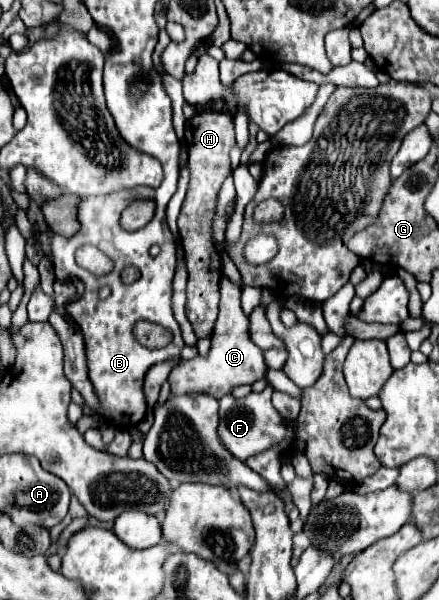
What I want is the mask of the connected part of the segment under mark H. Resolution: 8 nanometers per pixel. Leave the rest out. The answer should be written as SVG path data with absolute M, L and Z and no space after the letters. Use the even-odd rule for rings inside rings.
M197 113L185 124L185 141L188 145L187 167L191 173L187 197L183 201L183 209L179 215L179 233L181 245L187 259L189 283L187 283L187 319L193 325L195 335L207 337L213 333L213 325L219 311L219 281L221 281L221 259L209 237L209 221L213 219L213 201L217 201L217 193L223 181L231 175L229 151L235 145L233 133L233 117L231 115L215 115L215 113Z

